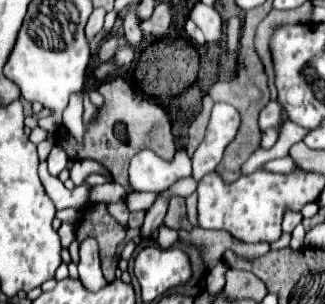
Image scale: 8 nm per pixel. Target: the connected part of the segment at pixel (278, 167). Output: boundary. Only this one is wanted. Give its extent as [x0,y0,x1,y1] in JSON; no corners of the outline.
[262,156,298,172]

